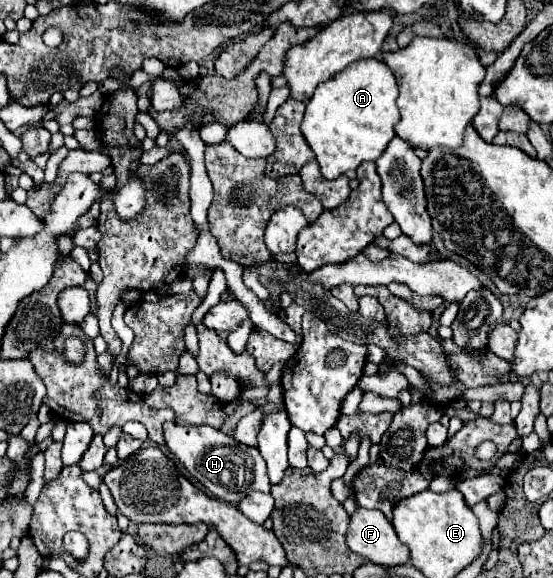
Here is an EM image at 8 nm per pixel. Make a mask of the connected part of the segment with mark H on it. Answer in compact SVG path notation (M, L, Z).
M165 423L163 431L165 431L167 447L177 455L177 459L185 465L191 477L195 477L203 487L207 487L207 491L213 497L237 505L251 489L269 493L271 483L267 481L265 461L257 447L247 447L213 427Z

